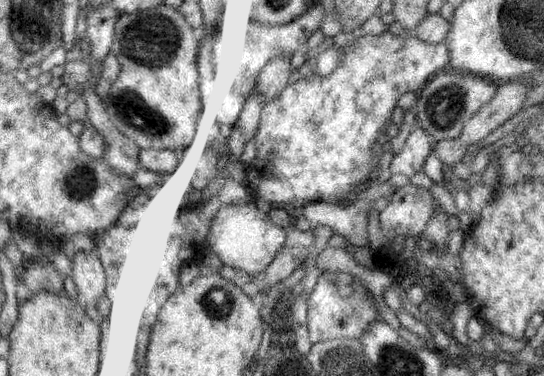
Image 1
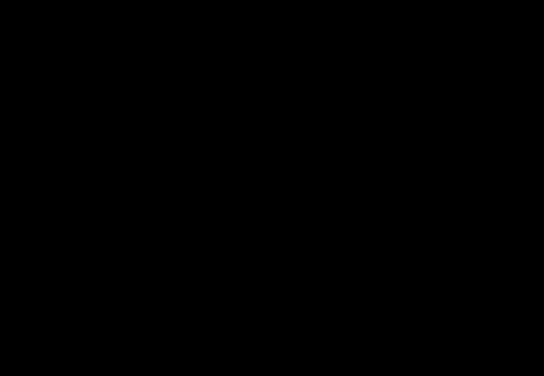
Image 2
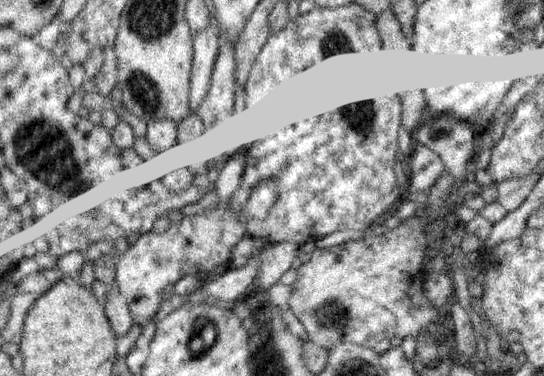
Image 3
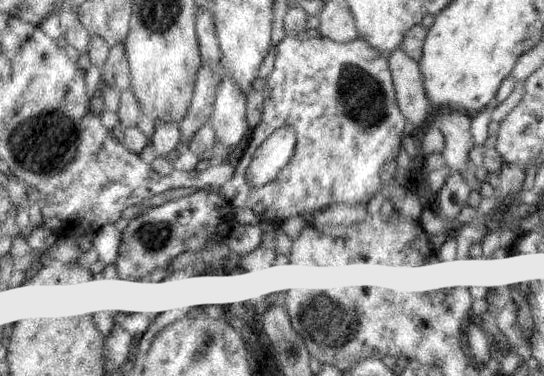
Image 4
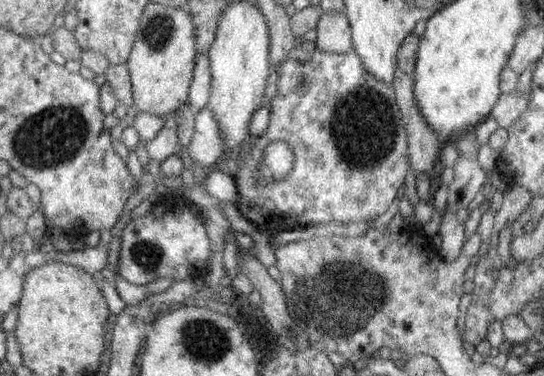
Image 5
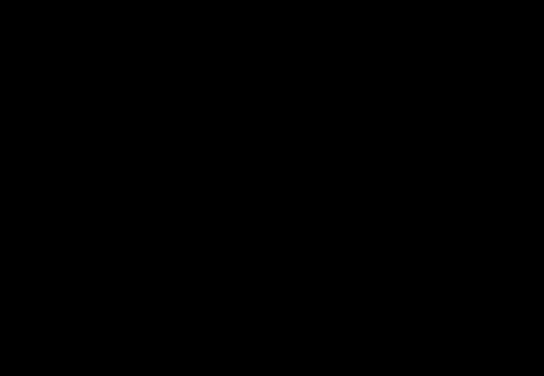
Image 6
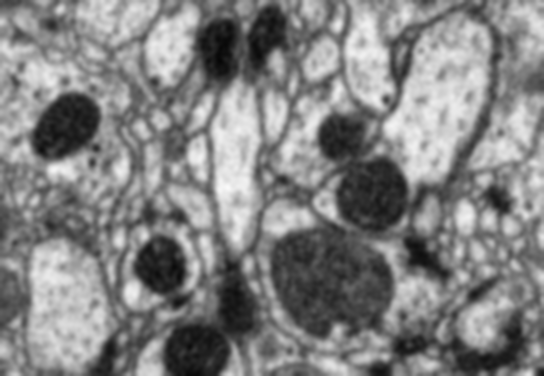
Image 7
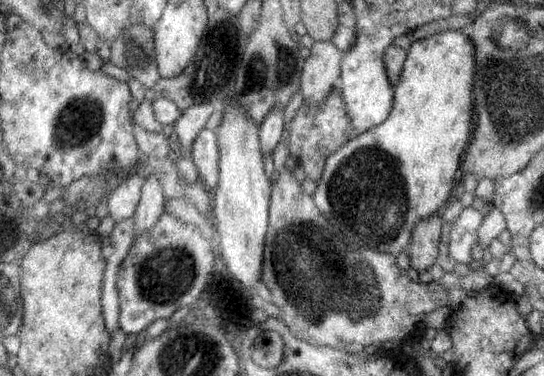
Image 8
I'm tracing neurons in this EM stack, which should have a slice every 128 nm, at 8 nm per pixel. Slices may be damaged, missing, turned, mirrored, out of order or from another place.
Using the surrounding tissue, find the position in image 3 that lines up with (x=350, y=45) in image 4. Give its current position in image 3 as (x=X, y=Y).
(x=337, y=22)

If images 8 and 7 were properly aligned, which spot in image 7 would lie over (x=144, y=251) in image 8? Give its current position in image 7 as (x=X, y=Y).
(x=143, y=246)

